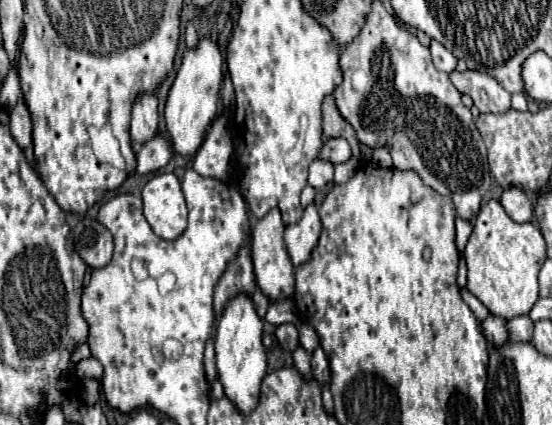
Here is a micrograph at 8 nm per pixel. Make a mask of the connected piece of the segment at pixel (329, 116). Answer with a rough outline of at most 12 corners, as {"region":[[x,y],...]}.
{"region":[[332,95],[322,103],[326,139],[344,137],[360,159],[360,143],[352,125],[338,113]]}

